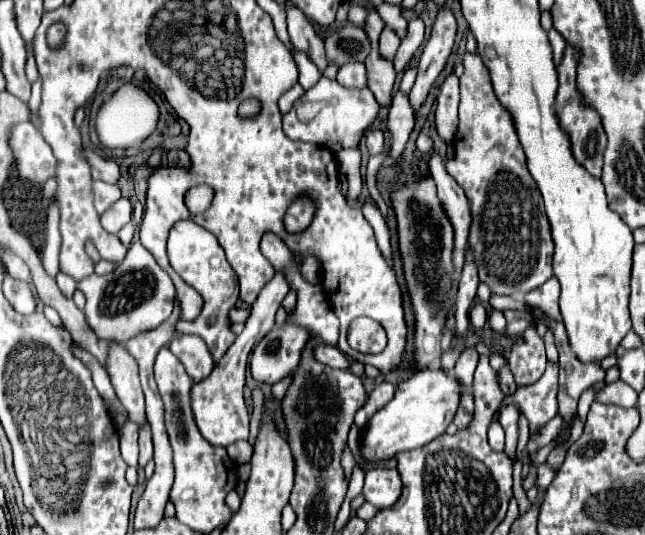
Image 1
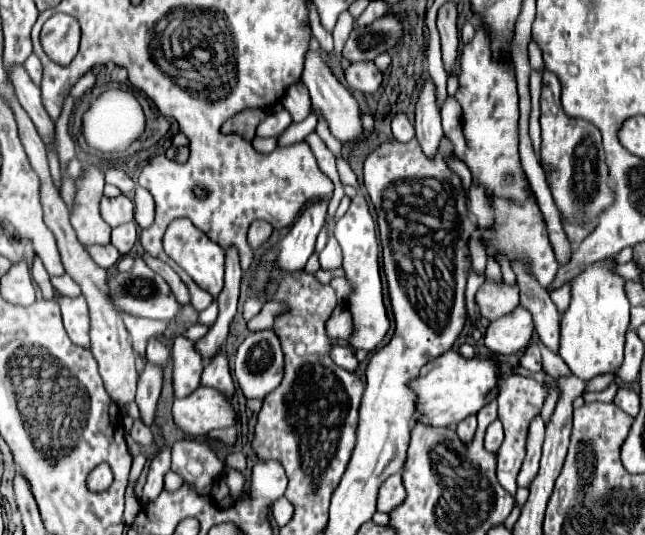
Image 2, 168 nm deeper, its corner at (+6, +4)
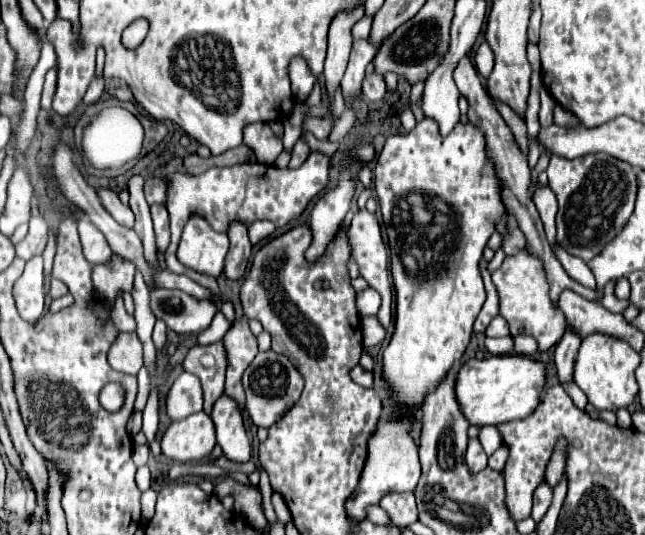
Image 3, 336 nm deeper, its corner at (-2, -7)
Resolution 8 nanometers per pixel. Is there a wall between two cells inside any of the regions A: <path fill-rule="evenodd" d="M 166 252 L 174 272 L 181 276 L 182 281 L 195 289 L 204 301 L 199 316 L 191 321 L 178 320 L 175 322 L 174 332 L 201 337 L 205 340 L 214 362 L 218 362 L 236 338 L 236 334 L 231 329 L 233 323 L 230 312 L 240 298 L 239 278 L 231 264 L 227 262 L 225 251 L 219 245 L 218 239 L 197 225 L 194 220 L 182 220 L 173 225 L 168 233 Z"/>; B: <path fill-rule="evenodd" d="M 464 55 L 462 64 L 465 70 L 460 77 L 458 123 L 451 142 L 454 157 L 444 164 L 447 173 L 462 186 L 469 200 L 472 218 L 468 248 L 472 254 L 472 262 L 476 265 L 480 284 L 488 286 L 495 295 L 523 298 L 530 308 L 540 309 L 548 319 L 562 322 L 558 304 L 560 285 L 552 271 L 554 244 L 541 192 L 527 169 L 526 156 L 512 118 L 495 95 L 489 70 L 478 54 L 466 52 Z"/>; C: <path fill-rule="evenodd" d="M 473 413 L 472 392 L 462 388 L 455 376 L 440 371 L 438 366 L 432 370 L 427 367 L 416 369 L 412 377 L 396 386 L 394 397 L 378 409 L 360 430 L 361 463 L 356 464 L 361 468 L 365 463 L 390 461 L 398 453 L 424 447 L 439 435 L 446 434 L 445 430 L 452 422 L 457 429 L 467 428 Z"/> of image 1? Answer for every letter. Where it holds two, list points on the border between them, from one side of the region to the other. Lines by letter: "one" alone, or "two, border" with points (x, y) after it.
A: one
B: two, border (554, 276), (550, 276), (539, 286), (529, 290), (523, 297)
C: two, border (462, 388), (459, 392), (458, 405), (452, 421)

